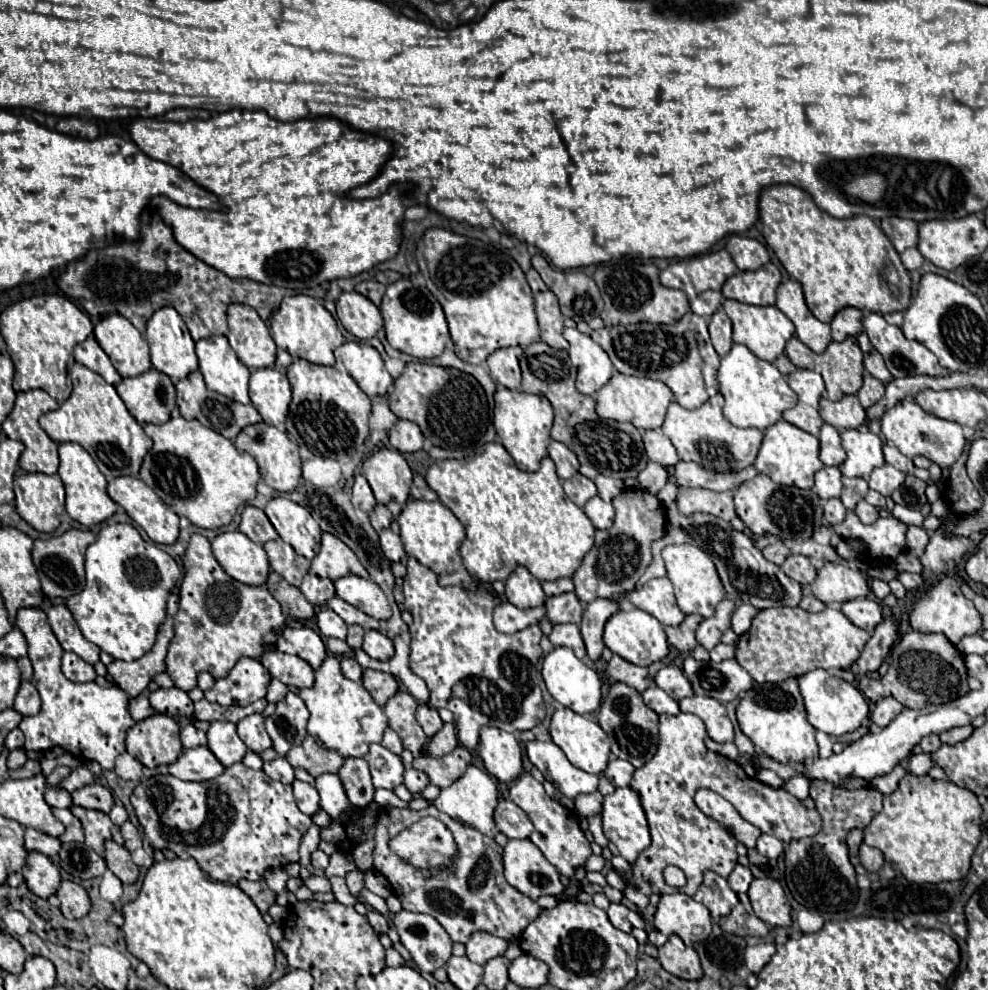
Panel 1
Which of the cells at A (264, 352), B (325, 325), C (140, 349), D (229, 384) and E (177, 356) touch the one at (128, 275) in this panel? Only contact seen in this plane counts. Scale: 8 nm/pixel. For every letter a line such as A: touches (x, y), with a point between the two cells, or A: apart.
A: touches (248, 305)
B: touches (278, 306)
C: touches (126, 319)
D: touches (208, 336)
E: touches (180, 317)

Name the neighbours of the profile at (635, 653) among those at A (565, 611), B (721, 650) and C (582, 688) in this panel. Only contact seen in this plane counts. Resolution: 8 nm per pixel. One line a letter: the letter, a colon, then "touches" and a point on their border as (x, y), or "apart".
A: apart
B: apart
C: apart

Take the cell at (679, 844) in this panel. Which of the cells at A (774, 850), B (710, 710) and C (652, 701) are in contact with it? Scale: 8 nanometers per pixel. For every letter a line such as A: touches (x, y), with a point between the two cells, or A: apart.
A: touches (774, 837)
B: touches (698, 717)
C: touches (669, 714)

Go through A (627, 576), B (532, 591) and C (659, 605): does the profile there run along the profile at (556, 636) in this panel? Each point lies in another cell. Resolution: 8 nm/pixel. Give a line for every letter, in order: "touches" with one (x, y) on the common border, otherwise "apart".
A: apart
B: apart
C: apart

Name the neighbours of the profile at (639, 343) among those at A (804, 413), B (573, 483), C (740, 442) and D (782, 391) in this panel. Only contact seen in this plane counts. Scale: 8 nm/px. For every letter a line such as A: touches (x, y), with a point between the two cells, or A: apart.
A: apart
B: apart
C: touches (697, 407)
D: touches (716, 375)

